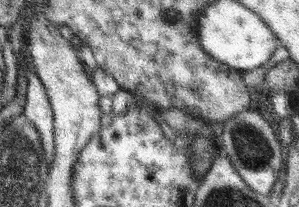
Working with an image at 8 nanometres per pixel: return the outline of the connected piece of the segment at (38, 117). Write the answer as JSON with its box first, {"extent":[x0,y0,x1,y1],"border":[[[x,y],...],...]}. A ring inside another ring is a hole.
{"extent":[22,70,54,170],"border":[[[27,70],[27,101],[22,116],[33,123],[40,134],[44,147],[45,164],[50,170],[50,164],[54,159],[54,116],[49,104],[45,86],[39,80],[39,76]]]}

